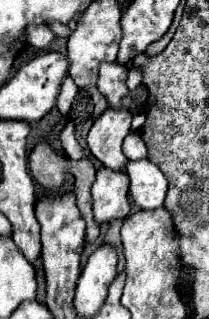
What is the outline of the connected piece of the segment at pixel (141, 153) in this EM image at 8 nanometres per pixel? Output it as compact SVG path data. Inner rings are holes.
M130 132L128 134L128 158L130 160L140 160L140 158L148 158L146 154L146 144L140 138L140 134Z

